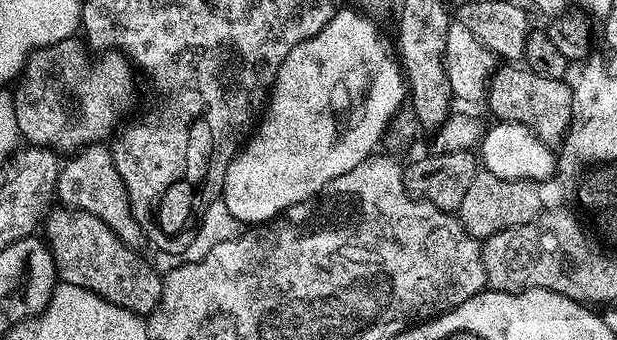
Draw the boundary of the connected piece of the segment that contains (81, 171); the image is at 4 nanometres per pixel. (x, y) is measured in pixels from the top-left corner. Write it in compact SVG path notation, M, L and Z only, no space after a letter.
M104 142L88 143L66 159L69 160L61 163L61 172L57 175L56 202L70 211L86 211L91 217L97 217L107 229L111 229L111 233L115 233L115 237L119 237L119 241L123 241L123 245L144 248L147 243L145 230L139 221L135 221L135 213L131 213L131 201L113 164L112 150Z

